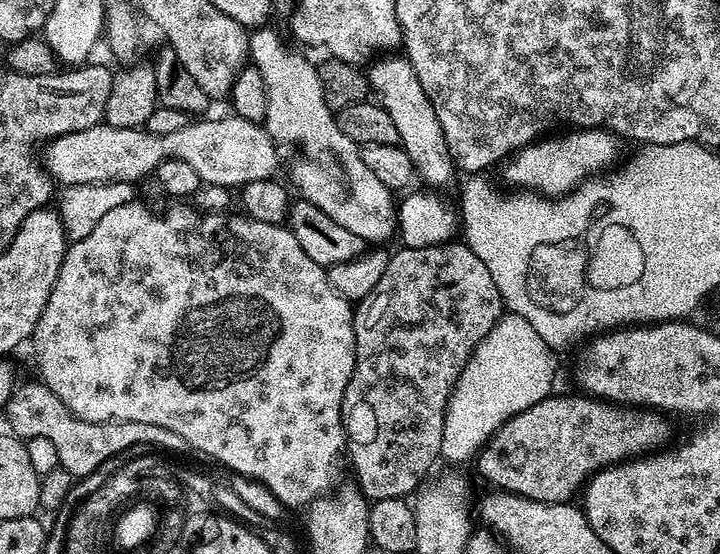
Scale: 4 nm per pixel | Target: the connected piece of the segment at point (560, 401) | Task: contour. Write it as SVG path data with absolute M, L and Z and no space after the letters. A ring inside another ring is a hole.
M551 394L529 409L514 414L486 441L476 456L474 465L492 483L493 489L512 492L516 496L543 504L566 504L577 499L584 485L600 469L607 468L610 464L619 464L629 458L655 453L673 439L667 415L655 410L641 410L636 406L623 408L588 394L579 395Z

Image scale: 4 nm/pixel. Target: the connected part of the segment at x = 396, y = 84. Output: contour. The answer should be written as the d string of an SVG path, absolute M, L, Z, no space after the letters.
M403 54L381 55L372 66L373 68L367 69L366 72L369 89L386 110L386 114L390 114L398 130L399 145L410 158L415 175L419 179L421 176L428 183L425 185L429 189L444 190L447 184L455 182L458 169L453 164L452 155L446 146L446 138L442 134L438 114L434 114L434 106L430 98L426 98L426 90L422 90L422 82L418 82L418 74L414 74L414 66L410 66L408 57Z

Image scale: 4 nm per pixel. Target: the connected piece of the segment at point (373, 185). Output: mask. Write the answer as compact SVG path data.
M272 26L257 28L248 37L248 54L251 67L257 68L262 74L262 82L266 82L266 118L263 127L268 129L277 145L297 144L304 151L304 157L292 168L291 187L297 188L299 195L309 200L322 214L330 214L334 222L346 226L353 234L358 234L369 245L380 246L397 235L396 210L398 200L393 189L382 186L379 180L362 162L357 144L336 125L334 110L326 106L326 98L322 94L322 82L317 65L311 64L300 52L284 45L284 40L272 29Z

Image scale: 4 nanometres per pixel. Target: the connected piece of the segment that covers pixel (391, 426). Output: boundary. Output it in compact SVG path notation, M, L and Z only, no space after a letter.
M449 242L438 246L426 246L425 248L400 246L397 249L396 253L393 251L389 255L386 274L382 274L378 286L374 286L374 290L370 290L370 294L366 294L366 298L362 298L355 305L352 325L356 335L356 365L352 371L350 382L346 386L346 394L340 411L341 416L344 417L346 456L347 459L352 459L352 468L356 471L354 484L363 494L364 499L369 502L385 500L386 498L403 500L411 497L425 483L426 477L433 471L431 468L435 466L436 460L441 459L443 422L452 389L459 382L459 376L467 366L476 344L486 338L491 328L506 312L504 300L498 294L498 286L494 286L494 278L490 278L490 270L486 270L486 265L482 263L482 258L478 258L478 254L474 254L474 250L470 250L467 244Z

